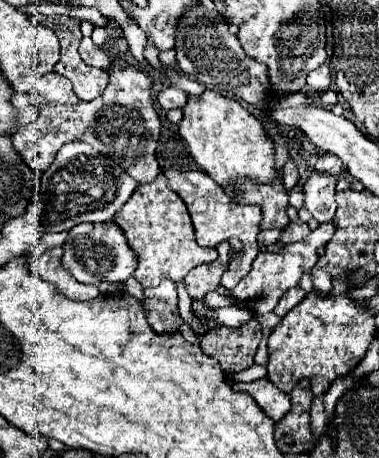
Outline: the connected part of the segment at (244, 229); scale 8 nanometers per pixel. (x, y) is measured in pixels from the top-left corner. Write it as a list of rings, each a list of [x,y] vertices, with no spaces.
[[[167,169],[163,171],[167,177],[169,187],[185,201],[189,215],[193,219],[197,243],[203,247],[217,247],[223,241],[229,241],[229,237],[239,237],[243,241],[243,249],[247,253],[247,271],[251,271],[251,263],[255,261],[259,253],[257,235],[259,235],[259,223],[263,219],[263,213],[257,205],[239,205],[233,203],[225,191],[205,173],[205,171],[177,171]]]

